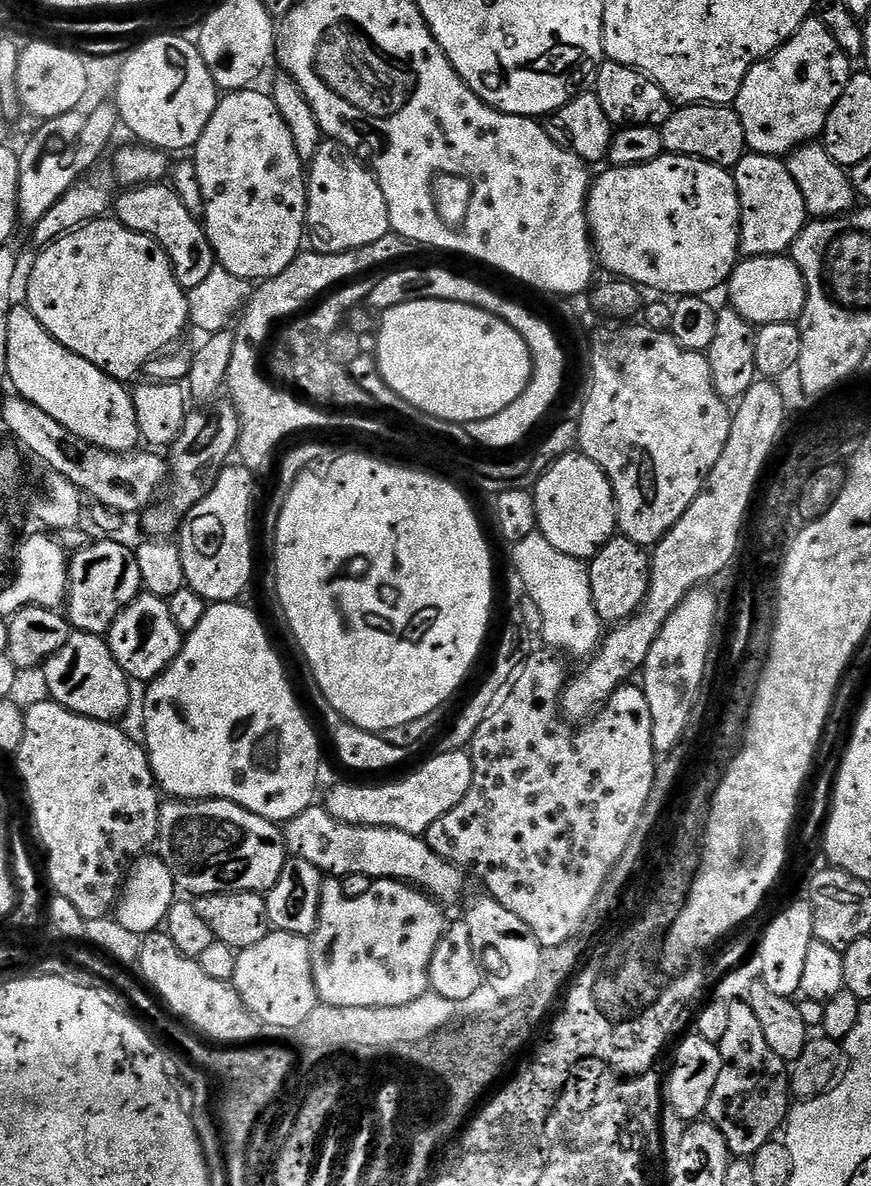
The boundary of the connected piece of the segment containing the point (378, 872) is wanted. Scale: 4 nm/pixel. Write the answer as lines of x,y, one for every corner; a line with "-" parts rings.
313,806
287,821
282,828
287,851
295,859
310,862
318,870
332,878
350,874
366,874
373,880
401,880
421,892
427,892
433,900
449,906
464,892
465,873
450,862
438,858
430,850
424,836
406,834
393,828
375,828
347,824
328,813
327,807

